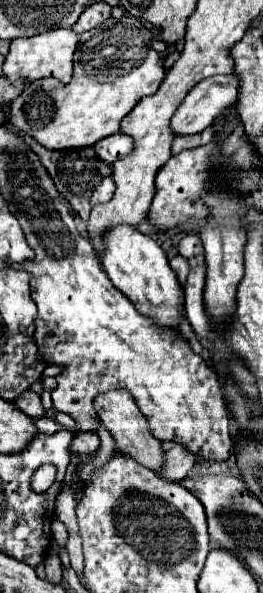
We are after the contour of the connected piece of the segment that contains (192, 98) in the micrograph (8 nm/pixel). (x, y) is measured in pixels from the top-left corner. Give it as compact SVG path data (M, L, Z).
M216 75L198 83L170 119L174 135L196 135L236 103L238 77Z

